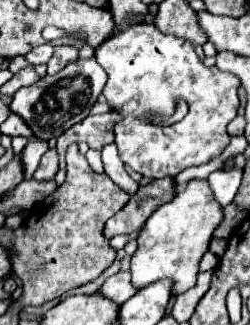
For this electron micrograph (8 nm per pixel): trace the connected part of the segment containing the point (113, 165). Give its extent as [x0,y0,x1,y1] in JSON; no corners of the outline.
[103,144,139,194]

